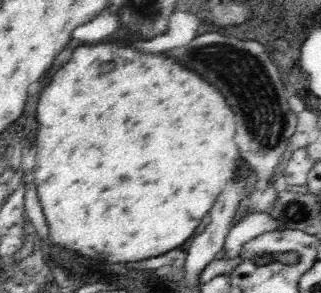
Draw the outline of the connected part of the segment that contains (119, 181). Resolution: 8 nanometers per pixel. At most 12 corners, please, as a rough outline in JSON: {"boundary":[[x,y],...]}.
{"boundary":[[76,48],[40,92],[50,246],[163,256],[242,160],[162,56]]}

